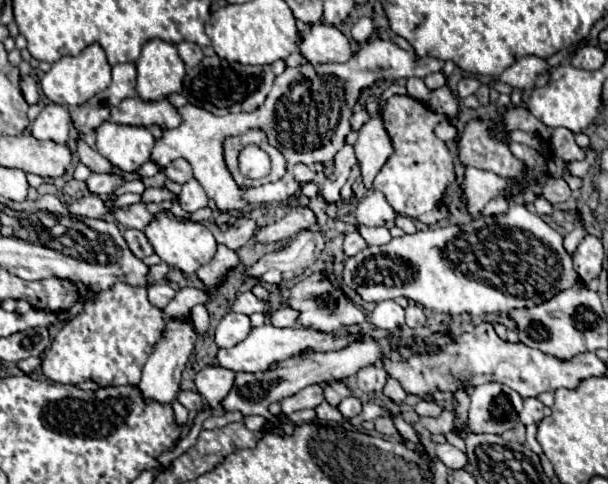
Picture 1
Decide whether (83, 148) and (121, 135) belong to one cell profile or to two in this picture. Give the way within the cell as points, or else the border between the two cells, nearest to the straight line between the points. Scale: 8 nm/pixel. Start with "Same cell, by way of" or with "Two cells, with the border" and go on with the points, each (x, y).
Two cells, with the border (94, 147), (102, 156), (104, 156), (104, 158), (107, 158), (112, 163), (112, 166), (115, 167), (116, 172)

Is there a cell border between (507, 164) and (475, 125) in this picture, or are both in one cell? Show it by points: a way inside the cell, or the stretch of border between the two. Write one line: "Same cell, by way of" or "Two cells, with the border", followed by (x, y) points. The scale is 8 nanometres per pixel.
Same cell, by way of (507, 163)

